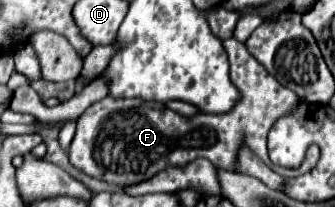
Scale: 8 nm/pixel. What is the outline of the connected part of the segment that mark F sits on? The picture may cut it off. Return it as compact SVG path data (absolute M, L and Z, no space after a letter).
M235 37L225 39L223 47L231 65L231 81L241 91L241 101L233 111L225 115L199 111L193 117L183 117L157 101L107 95L87 107L87 113L83 113L77 121L77 133L69 145L69 159L73 167L117 187L125 187L151 179L157 171L169 165L185 165L197 155L209 159L217 169L231 171L243 143L271 167L273 163L267 155L267 131L275 119L285 115L297 103L299 97L279 85Z

